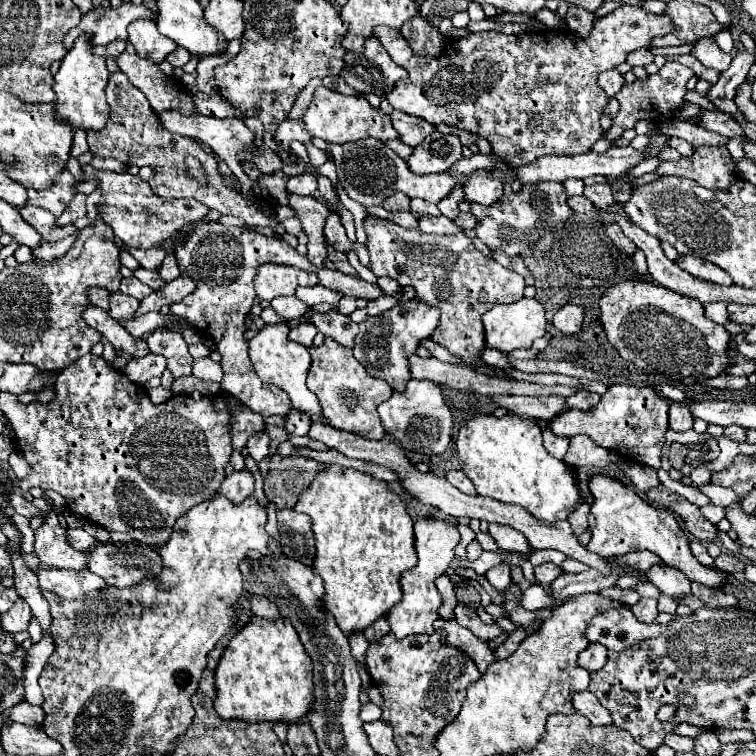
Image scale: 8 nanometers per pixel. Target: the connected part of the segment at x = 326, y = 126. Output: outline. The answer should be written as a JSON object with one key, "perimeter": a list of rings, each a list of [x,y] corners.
{"perimeter":[[[320,86],[314,92],[314,102],[306,110],[304,122],[306,122],[308,132],[314,138],[322,138],[330,144],[346,144],[346,142],[356,142],[356,140],[370,138],[370,136],[384,140],[384,142],[398,138],[398,134],[390,122],[390,116],[380,112],[378,108],[372,108],[364,96],[344,96],[340,92],[328,90],[324,86]]]}

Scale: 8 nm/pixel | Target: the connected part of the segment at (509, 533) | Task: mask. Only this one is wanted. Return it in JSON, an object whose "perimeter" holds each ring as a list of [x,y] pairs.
{"perimeter":[[[490,524],[488,532],[494,538],[496,546],[502,548],[502,550],[508,550],[508,552],[530,552],[530,546],[528,546],[524,534],[516,532],[514,528],[500,526],[500,524]]]}

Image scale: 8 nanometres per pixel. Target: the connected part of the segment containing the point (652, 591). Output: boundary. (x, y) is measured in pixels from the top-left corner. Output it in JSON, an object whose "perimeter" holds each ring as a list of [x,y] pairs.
{"perimeter":[[[646,582],[646,586],[644,586],[644,584],[635,585],[632,590],[637,592],[641,597],[651,597],[654,598],[654,600],[660,598],[660,592],[658,592],[656,586],[650,584],[650,582]]]}

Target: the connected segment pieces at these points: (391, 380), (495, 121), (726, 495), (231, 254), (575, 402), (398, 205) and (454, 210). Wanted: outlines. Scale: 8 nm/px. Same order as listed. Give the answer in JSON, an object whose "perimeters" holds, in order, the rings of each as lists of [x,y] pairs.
{"perimeters":[[[[414,298],[400,302],[394,308],[358,324],[360,330],[356,334],[354,358],[360,360],[360,364],[368,370],[372,378],[384,378],[394,392],[404,392],[410,380],[408,356],[416,354],[420,342],[434,332],[434,328],[438,326],[438,318],[440,318],[438,308],[420,304]]],[[[620,6],[616,12],[594,20],[592,32],[582,40],[574,38],[572,32],[562,30],[512,36],[492,30],[448,40],[438,58],[422,56],[420,62],[418,54],[410,50],[408,40],[398,30],[376,26],[374,36],[388,50],[388,54],[392,54],[392,58],[408,70],[408,78],[396,82],[386,96],[394,110],[424,118],[434,124],[454,124],[460,130],[464,128],[466,132],[482,134],[490,140],[492,150],[502,154],[508,164],[522,166],[544,154],[574,156],[588,152],[604,134],[600,128],[600,116],[608,104],[608,96],[598,86],[598,74],[624,64],[630,52],[638,48],[650,48],[652,38],[662,38],[672,30],[676,30],[676,26],[672,26],[672,18],[668,18],[668,14],[650,14],[638,6]]],[[[716,484],[702,486],[700,490],[702,490],[710,500],[712,500],[712,504],[716,504],[716,506],[722,506],[724,508],[739,499],[737,494],[735,494],[731,488],[716,486]]],[[[206,222],[200,224],[182,246],[178,246],[174,250],[176,260],[178,260],[178,268],[180,274],[188,274],[194,282],[196,282],[196,290],[192,294],[188,294],[188,298],[184,298],[184,306],[186,308],[170,308],[168,316],[174,320],[184,320],[186,324],[194,326],[198,332],[202,332],[204,336],[214,338],[214,346],[222,356],[222,370],[224,370],[224,378],[220,382],[220,388],[232,396],[236,396],[242,404],[246,404],[252,412],[260,414],[260,416],[286,416],[290,412],[290,400],[288,394],[284,394],[284,390],[278,390],[276,386],[264,384],[260,382],[260,378],[256,376],[250,358],[248,358],[248,340],[244,338],[246,328],[246,316],[250,314],[252,302],[256,298],[254,294],[254,276],[258,266],[266,264],[266,262],[274,262],[274,264],[288,264],[300,270],[310,270],[316,272],[316,276],[320,278],[320,284],[336,290],[340,294],[350,294],[356,298],[366,298],[366,300],[374,300],[378,296],[382,296],[380,286],[368,284],[360,278],[352,278],[346,276],[338,270],[330,270],[326,266],[312,266],[312,262],[308,260],[306,254],[298,254],[286,240],[280,240],[276,236],[262,236],[254,230],[248,228],[236,228],[236,226],[224,226],[220,222]]],[[[580,390],[580,392],[576,392],[574,396],[568,398],[568,406],[570,406],[570,408],[580,408],[580,410],[590,410],[590,408],[594,408],[598,402],[600,402],[600,396],[598,394],[584,392],[584,390]]],[[[394,194],[392,198],[386,198],[382,204],[386,210],[408,210],[408,198],[404,194]]],[[[458,186],[458,188],[452,190],[450,196],[446,196],[442,202],[438,202],[438,208],[440,208],[440,212],[442,212],[444,216],[448,216],[450,220],[454,220],[454,218],[460,214],[458,204],[460,204],[462,200],[464,200],[464,192],[462,192],[462,188]]]]}

